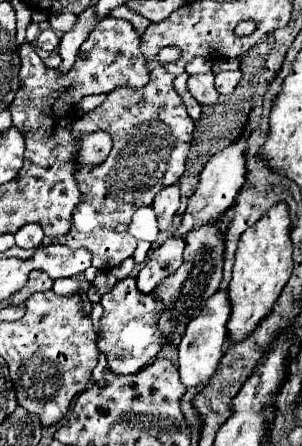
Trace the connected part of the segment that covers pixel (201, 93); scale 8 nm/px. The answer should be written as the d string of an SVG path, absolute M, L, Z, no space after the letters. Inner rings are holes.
M192 75L188 79L188 91L200 105L212 105L218 101L218 91L214 87L214 75Z

